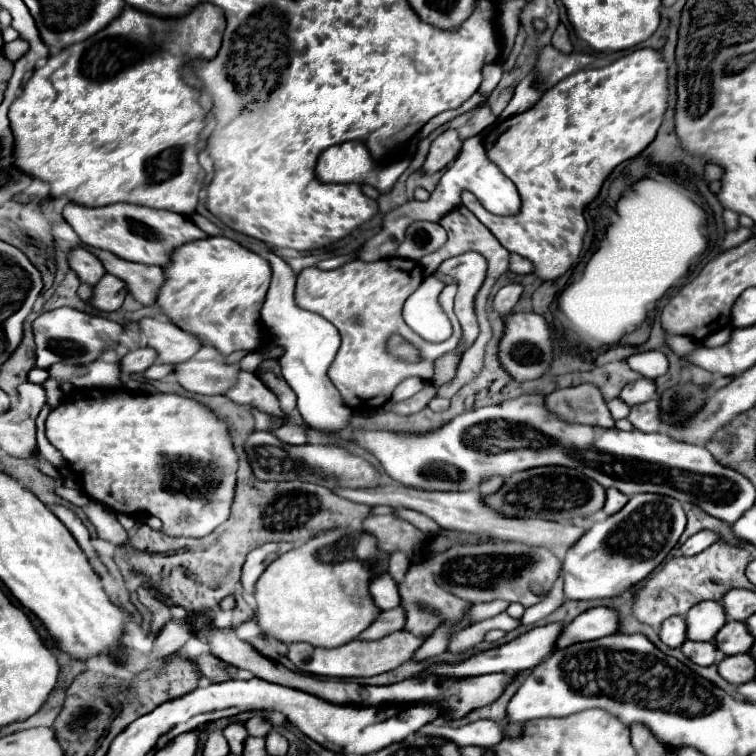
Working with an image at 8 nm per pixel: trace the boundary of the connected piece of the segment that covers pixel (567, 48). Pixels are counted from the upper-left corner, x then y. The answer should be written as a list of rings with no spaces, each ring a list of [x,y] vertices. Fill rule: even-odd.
[[[559,24],[559,26],[557,26],[557,30],[555,30],[555,34],[553,34],[551,44],[553,44],[557,50],[563,50],[563,54],[569,54],[569,52],[573,50],[573,46],[571,46],[571,42],[569,42],[567,28],[565,28],[563,24]]]

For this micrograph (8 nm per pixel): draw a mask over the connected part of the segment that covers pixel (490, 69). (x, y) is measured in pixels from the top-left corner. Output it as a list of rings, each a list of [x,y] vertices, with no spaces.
[[[500,62],[486,65],[483,68],[483,81],[478,91],[489,96],[497,87],[503,75],[503,69]]]

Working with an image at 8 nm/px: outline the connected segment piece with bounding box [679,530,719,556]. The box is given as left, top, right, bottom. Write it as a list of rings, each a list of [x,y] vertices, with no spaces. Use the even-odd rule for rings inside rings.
[[[703,530],[703,532],[697,532],[695,536],[691,536],[691,538],[679,548],[679,552],[681,552],[681,556],[695,556],[695,554],[703,552],[707,546],[711,546],[711,544],[717,542],[717,540],[719,540],[719,536],[717,536],[715,532]]]

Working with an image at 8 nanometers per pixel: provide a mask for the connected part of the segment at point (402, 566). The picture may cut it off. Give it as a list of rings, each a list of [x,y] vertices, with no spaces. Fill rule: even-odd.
[[[400,550],[392,552],[389,559],[389,573],[391,577],[393,579],[402,577],[410,564],[411,562],[404,552],[401,552]]]

